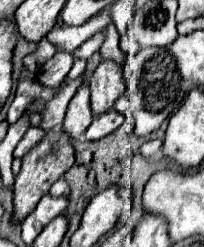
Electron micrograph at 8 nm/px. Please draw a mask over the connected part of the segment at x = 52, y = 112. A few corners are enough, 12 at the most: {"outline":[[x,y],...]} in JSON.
{"outline":[[69,82],[43,110],[43,128],[63,123],[68,104],[81,84]]}

